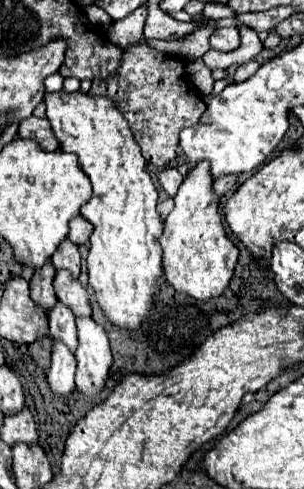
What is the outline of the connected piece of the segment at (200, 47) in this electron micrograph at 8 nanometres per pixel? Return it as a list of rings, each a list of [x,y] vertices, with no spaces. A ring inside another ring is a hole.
[[[210,25],[210,27],[198,29],[182,39],[176,39],[176,41],[148,41],[148,45],[156,47],[158,51],[168,53],[168,55],[194,59],[194,57],[202,57],[210,49],[209,39],[212,33],[214,33],[214,29]]]

